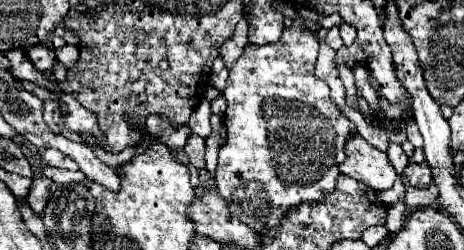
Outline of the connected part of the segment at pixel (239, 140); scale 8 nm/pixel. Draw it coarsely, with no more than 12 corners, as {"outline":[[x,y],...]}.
{"outline":[[295,20],[247,44],[217,186],[255,232],[335,188],[355,126]]}

